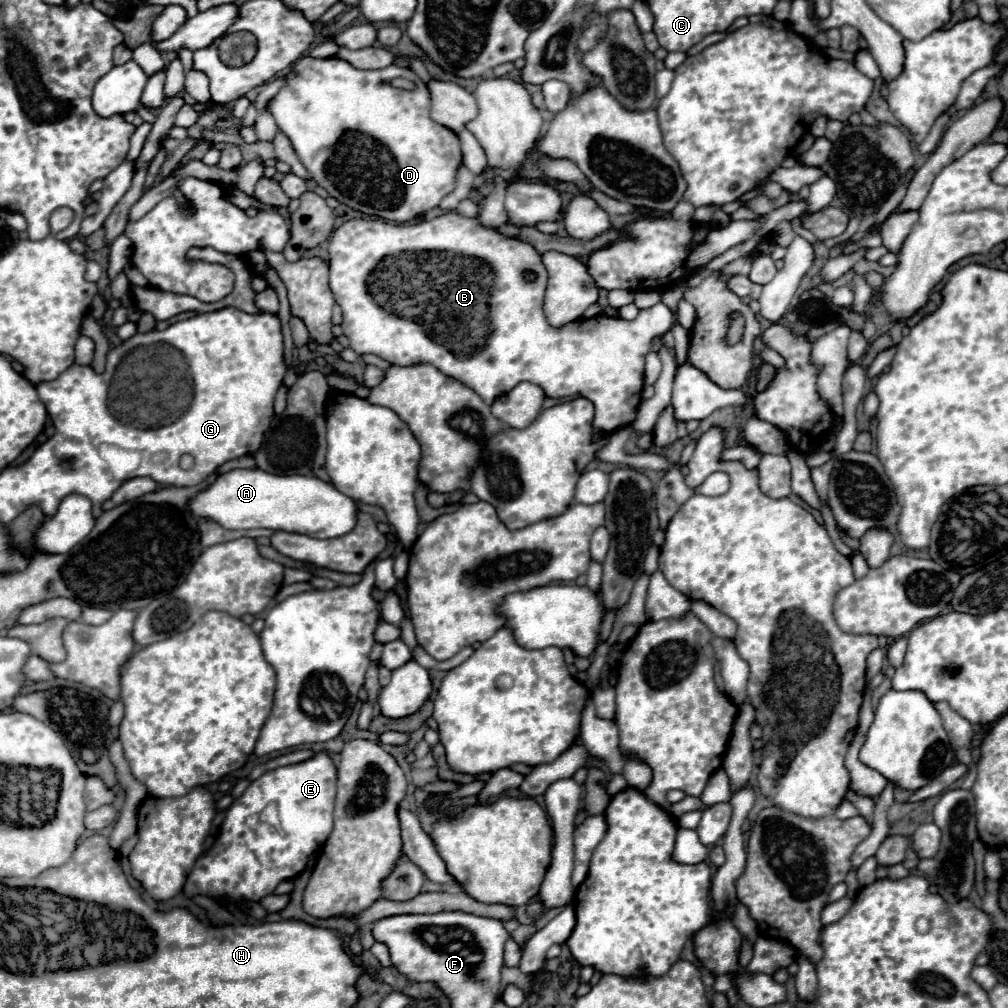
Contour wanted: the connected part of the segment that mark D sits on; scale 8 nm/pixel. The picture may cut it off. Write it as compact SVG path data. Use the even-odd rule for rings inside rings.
M306 56L292 66L286 86L270 100L270 114L290 138L312 180L328 190L332 198L362 214L404 224L436 208L454 190L456 172L462 166L458 136L430 118L430 104L432 98L426 84L410 68L386 66L382 70L358 70L344 60L314 60ZM398 76L412 80L414 90L392 88L388 82Z

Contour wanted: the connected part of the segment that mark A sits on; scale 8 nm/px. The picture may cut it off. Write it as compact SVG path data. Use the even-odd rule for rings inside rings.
M246 468L246 470L230 470L220 474L214 484L206 490L198 492L190 502L188 510L196 518L208 518L218 522L222 528L228 530L250 530L250 528L270 528L270 530L284 530L296 534L308 534L312 538L338 538L350 532L356 524L356 502L344 494L340 494L332 484L322 482L316 476L276 476L264 472L260 468Z

